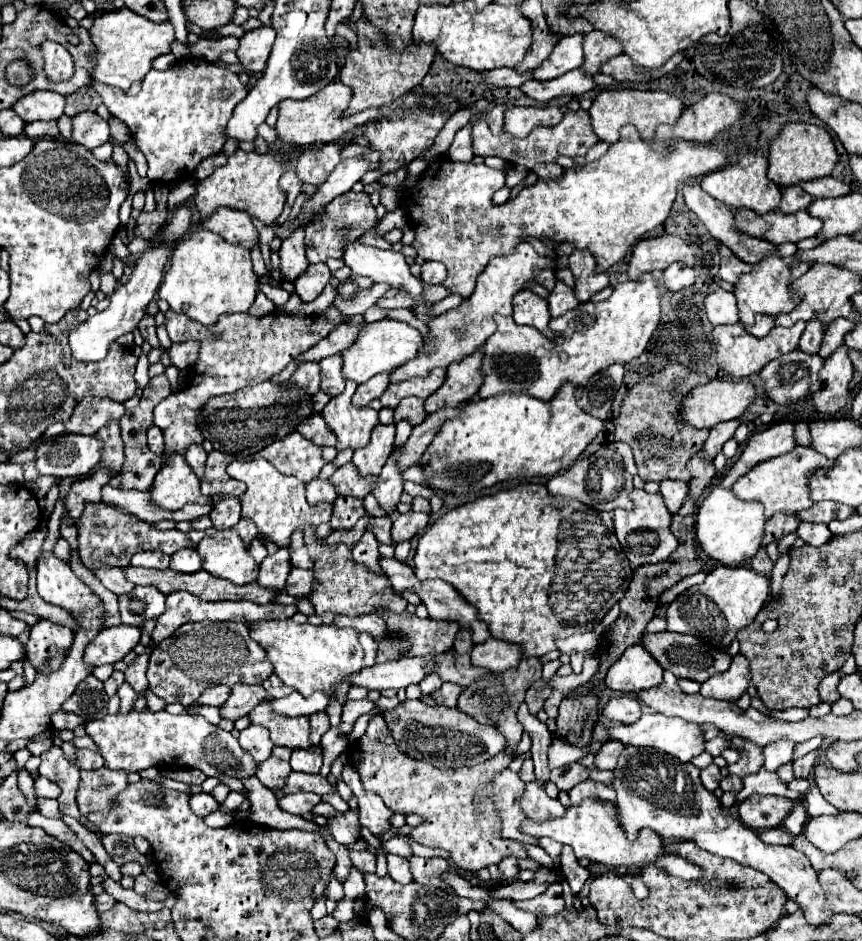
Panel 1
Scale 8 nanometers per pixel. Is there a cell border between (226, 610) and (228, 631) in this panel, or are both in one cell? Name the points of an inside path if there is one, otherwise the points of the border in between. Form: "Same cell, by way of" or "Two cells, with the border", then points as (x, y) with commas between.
Two cells, with the border (152, 650), (160, 642), (174, 634), (182, 624), (187, 624), (188, 622), (203, 622), (206, 620), (211, 620), (212, 622), (232, 621), (248, 625)

